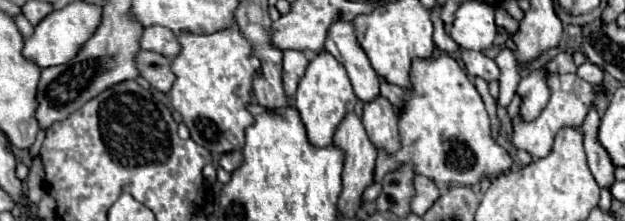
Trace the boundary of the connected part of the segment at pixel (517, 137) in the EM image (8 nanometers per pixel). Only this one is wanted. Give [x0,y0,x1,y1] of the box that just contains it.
[512,74,596,158]

